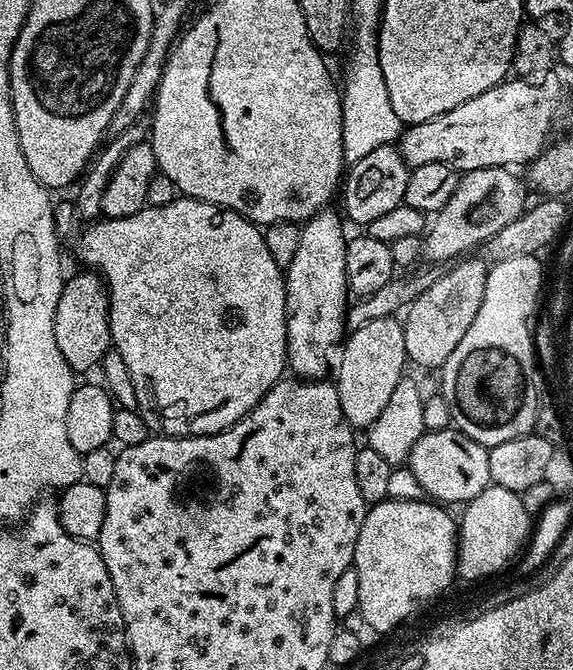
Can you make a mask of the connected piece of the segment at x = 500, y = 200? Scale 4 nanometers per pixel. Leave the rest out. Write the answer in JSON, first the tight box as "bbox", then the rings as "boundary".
{"bbox":[422,167,526,262],"boundary":[[[494,167],[463,173],[459,177],[457,188],[451,194],[449,201],[431,217],[430,223],[427,225],[426,235],[422,240],[423,255],[425,257],[429,256],[432,259],[429,261],[432,262],[444,262],[440,260],[455,261],[457,258],[471,253],[468,252],[471,248],[479,249],[485,240],[488,240],[494,234],[498,234],[498,230],[502,230],[502,226],[517,220],[526,210],[526,203],[524,204],[525,185],[522,180],[522,185],[520,185],[519,178],[512,172],[515,171],[509,170],[507,167]]]}

